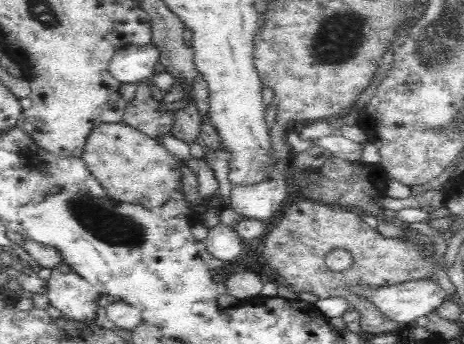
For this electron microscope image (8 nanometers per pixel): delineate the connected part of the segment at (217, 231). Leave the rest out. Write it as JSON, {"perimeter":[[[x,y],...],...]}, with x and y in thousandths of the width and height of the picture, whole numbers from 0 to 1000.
{"perimeter":[[[478,648],[448,669],[446,692],[438,706],[448,753],[461,767],[509,759],[522,735],[522,698],[500,660]]]}

